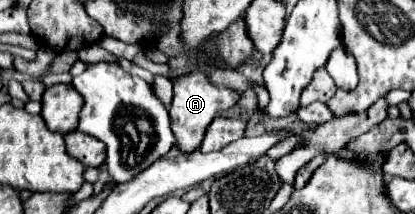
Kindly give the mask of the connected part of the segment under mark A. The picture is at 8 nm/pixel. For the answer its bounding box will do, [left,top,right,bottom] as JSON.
[169,69,241,153]

